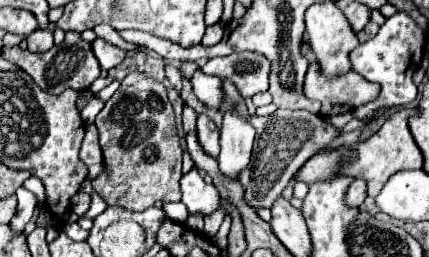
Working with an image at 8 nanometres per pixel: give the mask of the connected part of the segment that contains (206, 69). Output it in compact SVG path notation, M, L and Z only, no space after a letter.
M234 52L224 58L212 58L202 66L204 74L230 78L242 98L252 98L268 90L270 62L256 52Z

